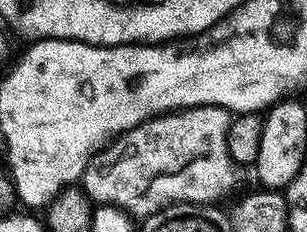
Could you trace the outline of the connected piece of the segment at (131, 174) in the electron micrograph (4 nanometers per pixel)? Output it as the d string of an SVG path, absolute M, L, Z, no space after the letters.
M204 105L203 107L186 107L182 111L171 111L169 115L155 115L147 123L141 123L138 127L131 128L125 132L117 141L111 142L102 148L90 164L86 166L84 175L88 180L90 178L90 187L103 199L103 204L113 205L131 216L137 215L154 215L157 211L162 211L165 207L170 207L173 203L214 203L217 199L222 199L238 183L239 164L235 163L234 158L230 156L230 124L232 122L231 112L225 107L213 107Z

